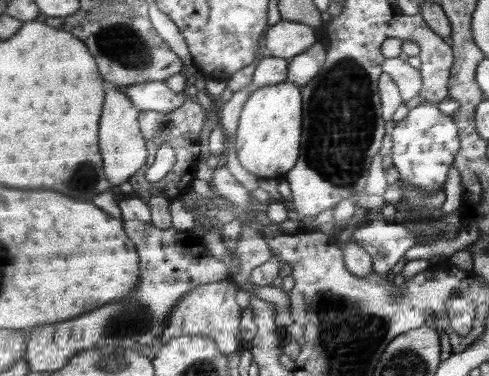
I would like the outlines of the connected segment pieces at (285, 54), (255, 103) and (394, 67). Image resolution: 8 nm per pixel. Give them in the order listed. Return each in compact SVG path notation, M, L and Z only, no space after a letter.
M281 20L266 34L266 56L284 59L299 57L317 42L316 30L307 23Z
M282 82L252 91L243 105L236 131L236 156L259 180L276 179L294 168L302 138L302 98L300 86Z
M399 57L384 61L384 73L388 74L398 85L401 100L405 103L418 96L422 89L423 79L421 73L416 68L409 66L408 62Z

